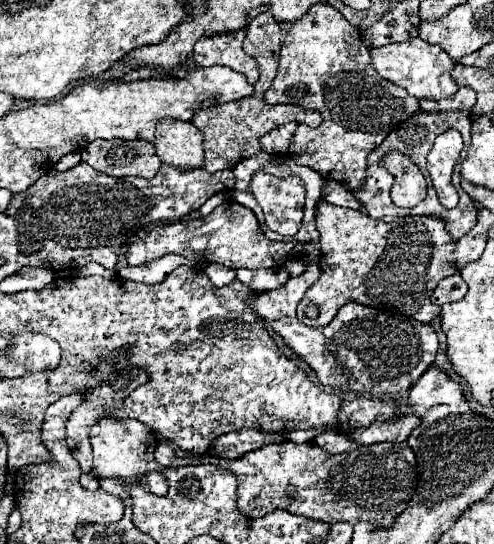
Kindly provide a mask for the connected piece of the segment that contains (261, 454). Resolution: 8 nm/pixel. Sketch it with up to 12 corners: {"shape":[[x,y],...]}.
{"shape":[[269,444],[213,464],[237,508],[391,526],[415,494],[405,444]]}

